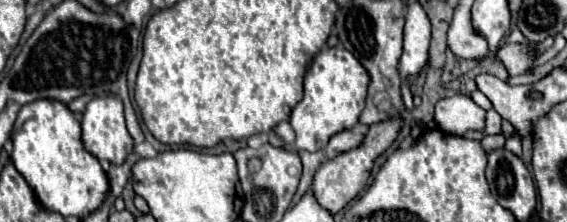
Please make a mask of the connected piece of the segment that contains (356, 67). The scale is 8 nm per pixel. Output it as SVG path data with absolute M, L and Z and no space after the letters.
M344 46L324 48L318 52L304 78L304 98L290 116L290 124L296 130L296 142L292 146L316 152L326 146L330 136L354 128L364 110L368 84L370 76L366 68Z

